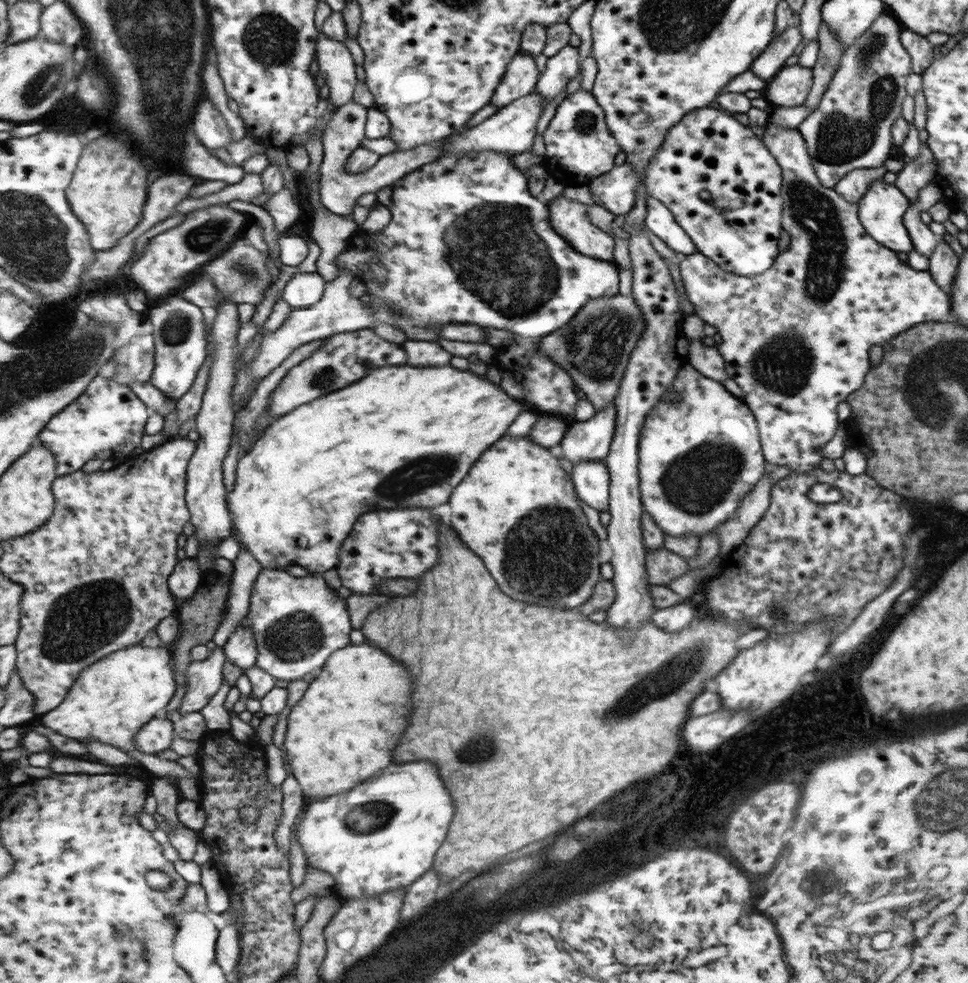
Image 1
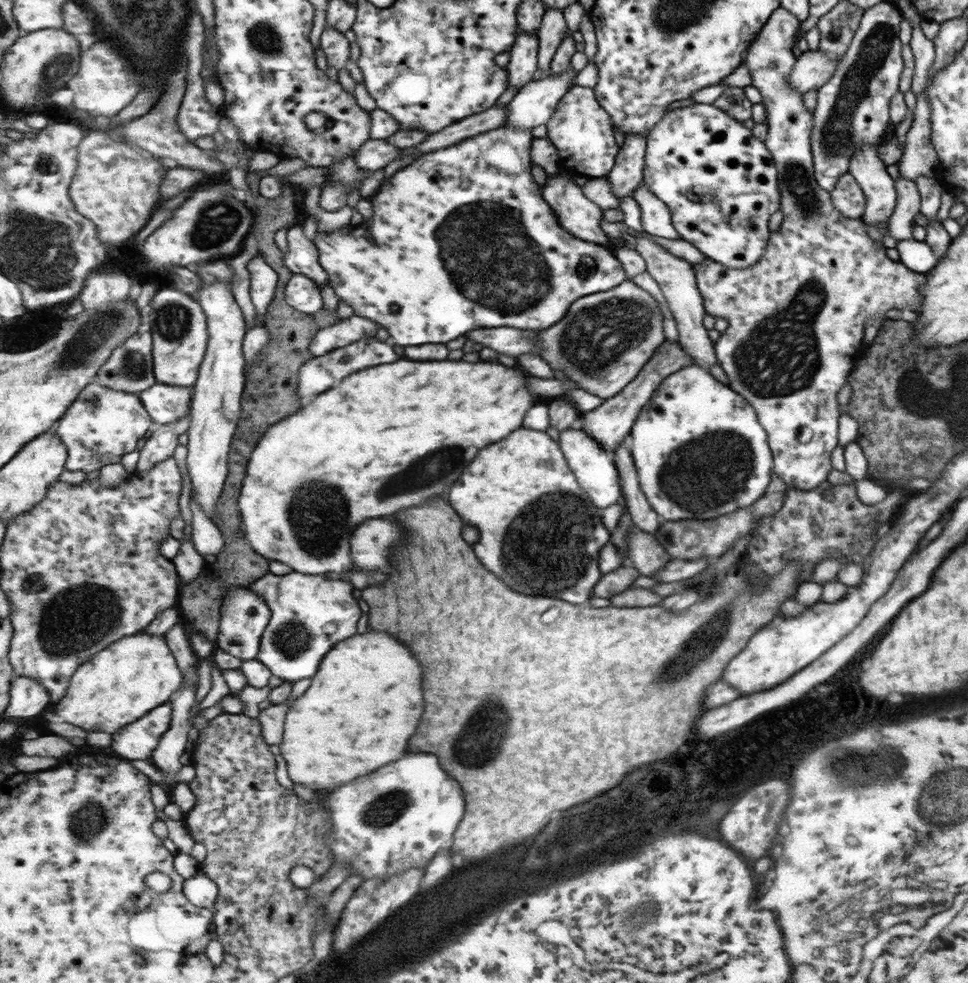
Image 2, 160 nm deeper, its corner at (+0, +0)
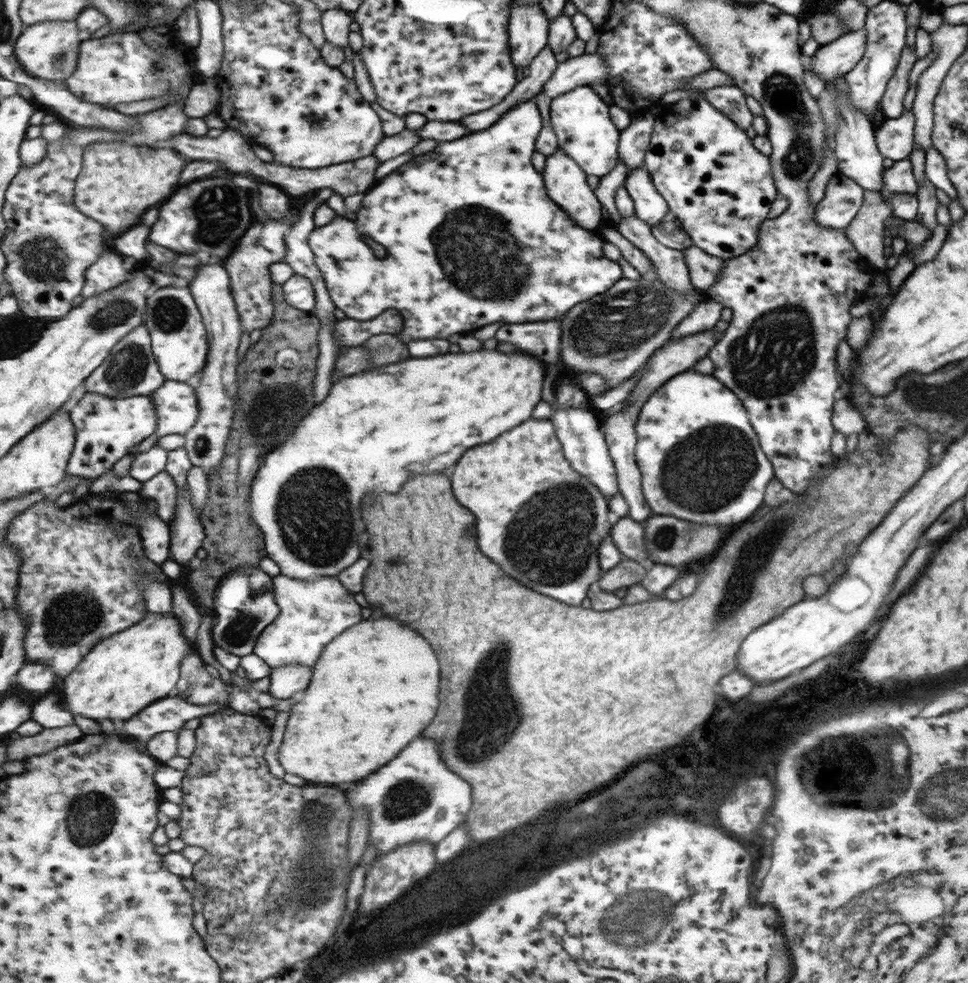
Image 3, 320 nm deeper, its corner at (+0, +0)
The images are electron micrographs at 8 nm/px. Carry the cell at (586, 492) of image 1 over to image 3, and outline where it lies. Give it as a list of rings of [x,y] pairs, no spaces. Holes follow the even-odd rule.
[[[559,407],[551,419],[555,425],[556,434],[563,444],[566,459],[569,460],[572,468],[590,480],[600,490],[601,496],[604,496],[606,501],[611,500],[613,494],[618,492],[618,484],[616,472],[600,428],[598,413],[590,407]]]

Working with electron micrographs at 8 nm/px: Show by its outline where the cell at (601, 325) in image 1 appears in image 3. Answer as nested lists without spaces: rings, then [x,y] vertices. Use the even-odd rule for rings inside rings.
[[[648,276],[636,280],[621,277],[601,296],[577,304],[573,312],[563,315],[563,373],[597,374],[608,389],[617,388],[643,368],[649,357],[668,340],[672,328],[703,299],[700,290],[676,293]]]

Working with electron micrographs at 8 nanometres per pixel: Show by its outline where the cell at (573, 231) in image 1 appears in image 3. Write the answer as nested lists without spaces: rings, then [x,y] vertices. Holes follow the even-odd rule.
[[[559,150],[546,158],[544,181],[548,188],[549,196],[560,204],[565,212],[580,226],[587,231],[595,230],[595,226],[601,220],[601,206],[593,196],[591,188],[585,182],[585,172],[566,152]]]

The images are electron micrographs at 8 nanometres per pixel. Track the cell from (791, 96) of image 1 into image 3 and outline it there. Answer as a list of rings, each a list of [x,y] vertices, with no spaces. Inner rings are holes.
[[[859,28],[821,45],[807,58],[807,65],[823,82],[849,72],[865,52],[866,32]]]

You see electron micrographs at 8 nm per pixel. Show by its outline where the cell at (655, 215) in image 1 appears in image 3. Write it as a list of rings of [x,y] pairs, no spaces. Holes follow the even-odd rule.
[[[643,164],[628,170],[623,186],[631,197],[634,215],[649,226],[657,225],[668,212],[667,201],[660,195]]]

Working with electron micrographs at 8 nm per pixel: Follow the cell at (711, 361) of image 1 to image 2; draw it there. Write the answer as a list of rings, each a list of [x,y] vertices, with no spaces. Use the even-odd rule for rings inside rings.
[[[635,231],[632,235],[635,240],[634,249],[644,260],[647,274],[658,284],[668,309],[674,318],[680,347],[687,352],[695,365],[701,364],[705,368],[707,365],[716,364],[713,342],[707,337],[708,330],[702,325],[705,312],[701,295],[696,287],[696,278],[692,265],[670,255],[669,252],[654,243],[651,237],[643,235],[643,232]]]

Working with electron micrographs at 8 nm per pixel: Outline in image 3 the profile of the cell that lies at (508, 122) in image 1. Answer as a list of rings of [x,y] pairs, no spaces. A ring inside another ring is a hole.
[[[599,51],[583,53],[559,63],[555,74],[540,93],[546,94],[553,100],[578,86],[593,83],[607,86],[607,75],[606,60]]]

